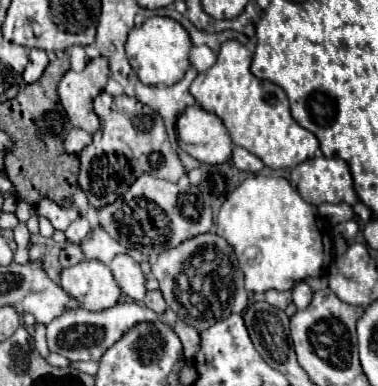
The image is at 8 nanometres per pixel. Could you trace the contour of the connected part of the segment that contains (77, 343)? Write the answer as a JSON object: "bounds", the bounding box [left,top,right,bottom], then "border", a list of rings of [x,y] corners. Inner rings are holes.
{"bounds":[47,303,159,361],"border":[[[117,303],[115,307],[99,311],[99,313],[87,311],[83,307],[79,307],[79,309],[67,309],[61,317],[53,319],[47,325],[47,343],[49,343],[49,349],[53,353],[69,357],[71,361],[91,361],[91,359],[97,361],[133,325],[143,323],[143,321],[155,323],[155,321],[159,321],[159,317],[151,309],[147,309],[143,305],[137,305],[137,303]]]}

